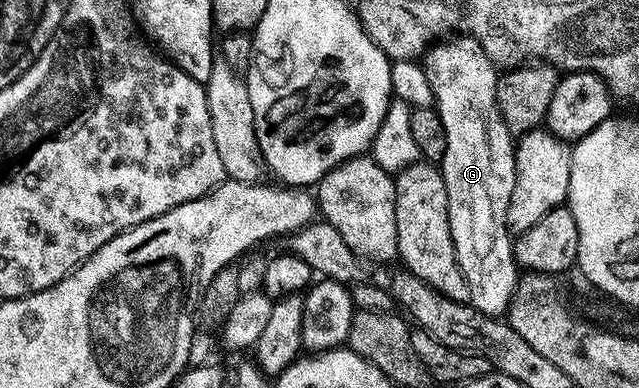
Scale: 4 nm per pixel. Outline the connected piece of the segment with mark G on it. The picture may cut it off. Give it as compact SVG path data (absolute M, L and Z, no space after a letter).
M451 37L454 37L451 41L443 40L435 44L424 57L424 68L434 92L434 105L444 123L444 135L448 135L448 151L444 151L444 159L440 162L444 187L448 191L448 223L452 231L452 243L456 247L456 259L468 283L469 304L484 315L501 318L509 310L520 276L519 267L514 261L512 234L506 225L508 203L512 199L512 187L518 174L514 170L516 137L498 110L496 91L500 73L494 62L488 59L475 37Z

